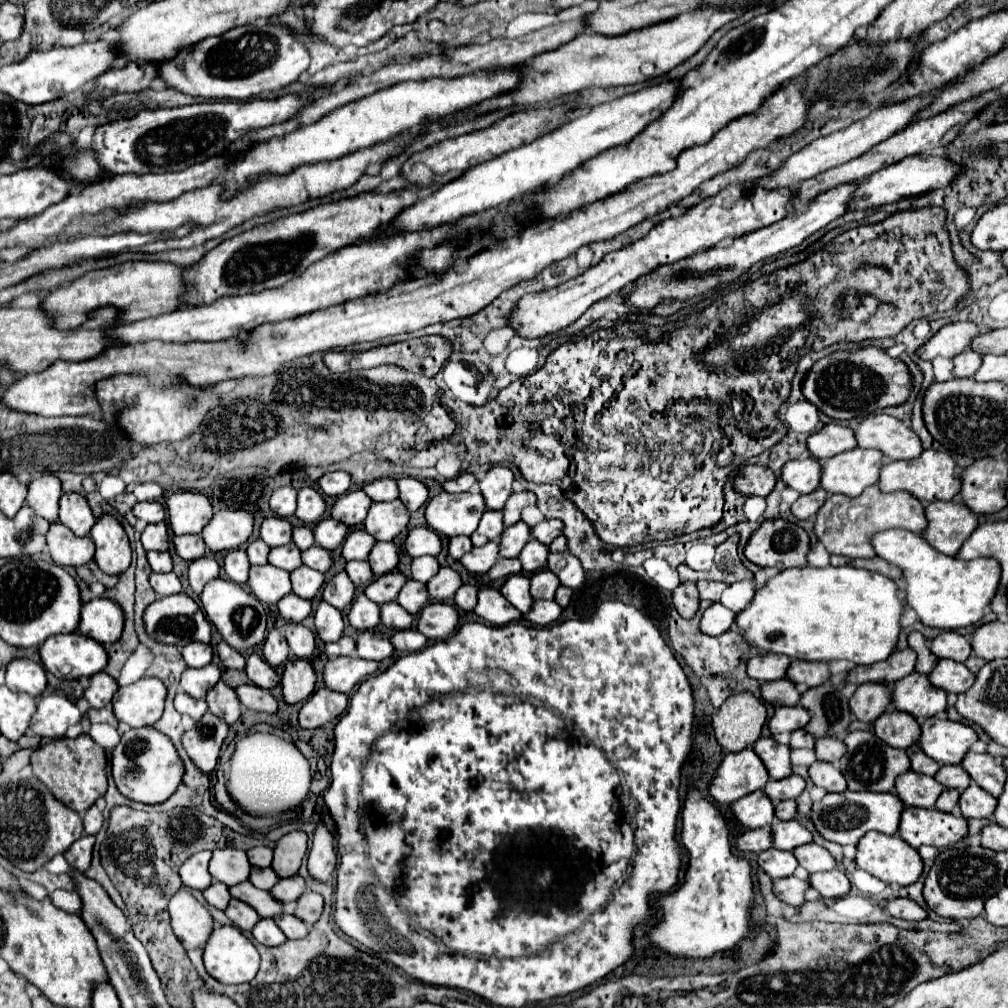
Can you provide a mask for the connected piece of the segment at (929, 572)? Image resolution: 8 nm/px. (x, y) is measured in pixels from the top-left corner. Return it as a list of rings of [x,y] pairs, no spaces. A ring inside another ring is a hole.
[[[908,530],[878,532],[872,538],[872,546],[880,558],[902,568],[904,578],[908,580],[906,602],[918,612],[922,624],[926,626],[954,630],[978,624],[984,618],[992,596],[996,596],[996,588],[1000,584],[998,560],[956,560],[954,556],[944,556],[942,552],[936,552],[936,548],[932,548],[922,534],[914,534]]]

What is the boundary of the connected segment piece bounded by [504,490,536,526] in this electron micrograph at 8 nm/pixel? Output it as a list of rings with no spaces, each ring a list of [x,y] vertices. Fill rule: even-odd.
[[[522,490],[522,492],[516,492],[508,498],[506,506],[504,506],[504,526],[512,526],[520,520],[520,512],[522,508],[526,506],[534,506],[536,504],[536,494],[534,492],[528,492],[528,490]]]

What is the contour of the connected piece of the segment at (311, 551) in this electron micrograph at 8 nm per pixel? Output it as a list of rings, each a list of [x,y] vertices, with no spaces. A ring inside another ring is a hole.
[[[312,546],[308,550],[302,552],[302,562],[314,570],[320,570],[320,572],[328,572],[334,564],[334,558],[332,558],[332,552],[330,550],[324,550],[320,546]]]

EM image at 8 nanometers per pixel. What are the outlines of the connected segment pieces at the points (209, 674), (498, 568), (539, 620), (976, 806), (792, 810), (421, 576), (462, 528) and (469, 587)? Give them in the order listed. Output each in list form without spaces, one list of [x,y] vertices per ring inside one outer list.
[[[208,664],[204,668],[186,668],[184,676],[180,680],[180,686],[184,688],[186,694],[194,696],[194,698],[204,698],[206,692],[220,680],[222,672],[216,664]]]
[[[500,558],[488,572],[488,576],[492,580],[496,578],[506,578],[506,576],[512,576],[512,574],[520,574],[522,572],[522,564],[518,558]]]
[[[536,600],[532,610],[524,618],[536,626],[550,626],[560,618],[560,614],[562,610],[556,600]]]
[[[972,782],[960,794],[960,808],[964,818],[990,818],[996,808],[996,798],[988,796],[988,792]]]
[[[782,800],[780,804],[776,804],[776,816],[780,820],[792,820],[796,816],[796,810],[798,810],[796,800]]]
[[[420,556],[412,560],[412,578],[418,582],[428,582],[436,572],[440,564],[434,556]]]
[[[440,492],[426,506],[428,526],[444,536],[470,536],[480,522],[482,512],[486,510],[484,498],[480,492],[466,494],[448,494]]]
[[[464,584],[464,586],[456,592],[456,596],[454,596],[456,606],[458,606],[460,610],[466,610],[466,612],[474,610],[478,590],[480,590],[480,588],[478,588],[478,586],[474,586],[474,584]]]

